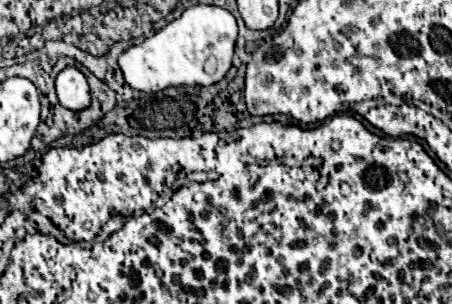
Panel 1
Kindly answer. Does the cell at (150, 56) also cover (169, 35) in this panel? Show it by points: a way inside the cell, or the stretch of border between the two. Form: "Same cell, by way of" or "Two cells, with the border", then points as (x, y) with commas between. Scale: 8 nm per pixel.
Same cell, by way of (163, 48)

